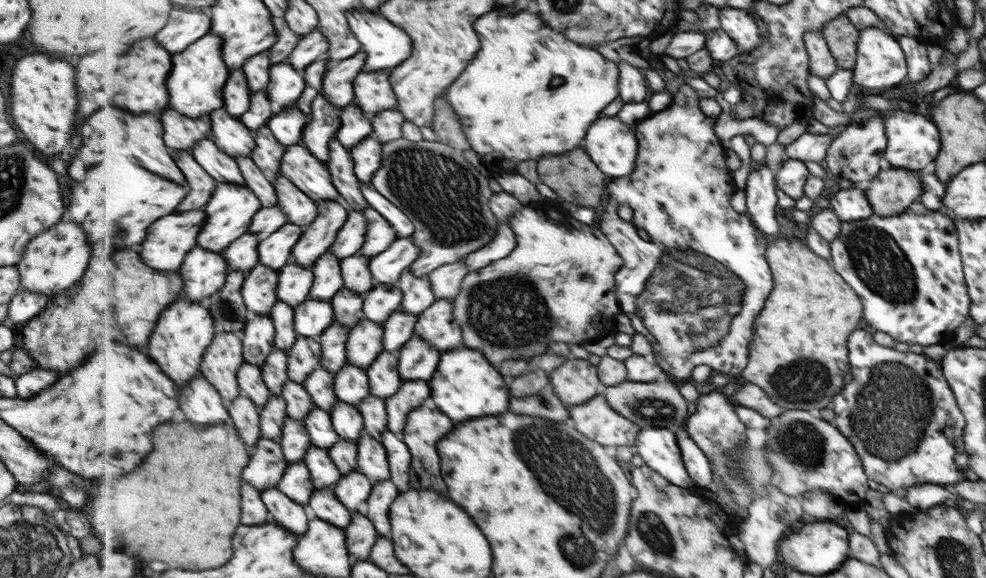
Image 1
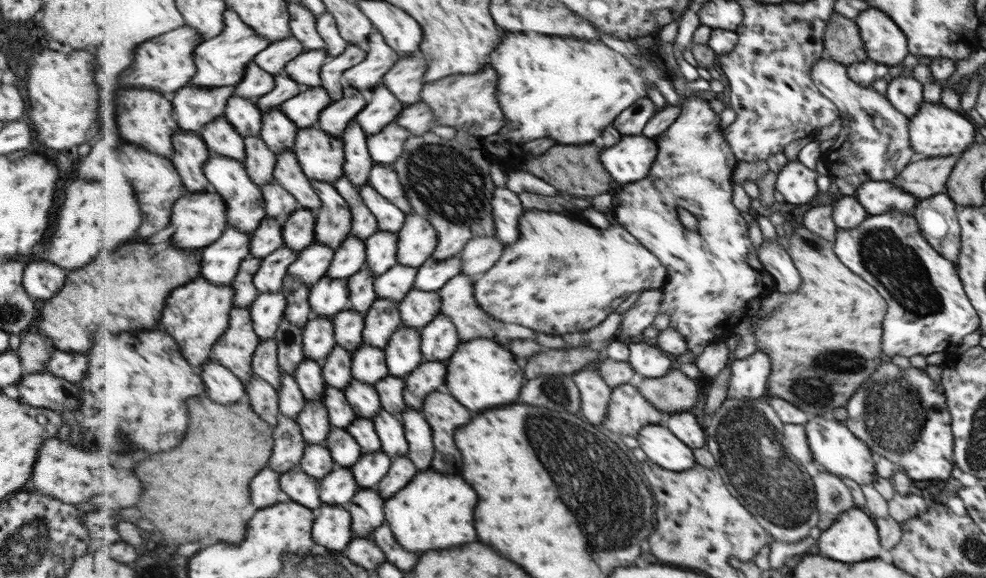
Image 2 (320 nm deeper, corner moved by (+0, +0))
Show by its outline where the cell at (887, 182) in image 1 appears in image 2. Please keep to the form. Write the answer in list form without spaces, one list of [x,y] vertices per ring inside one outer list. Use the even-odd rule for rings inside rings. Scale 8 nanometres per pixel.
[[[957,155],[927,157],[905,166],[891,184],[912,194],[917,201],[945,193],[948,177],[956,166]]]

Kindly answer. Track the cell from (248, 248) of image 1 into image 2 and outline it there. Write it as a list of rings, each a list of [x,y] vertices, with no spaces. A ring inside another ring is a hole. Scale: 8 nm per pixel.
[[[266,217],[261,222],[261,226],[252,234],[252,254],[250,257],[264,259],[285,245],[282,220]]]

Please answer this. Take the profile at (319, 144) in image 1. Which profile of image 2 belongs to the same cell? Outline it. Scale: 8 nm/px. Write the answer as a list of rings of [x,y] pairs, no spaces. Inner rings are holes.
[[[345,84],[345,96],[329,106],[321,114],[319,128],[329,131],[329,134],[342,136],[349,124],[356,119],[368,104],[368,94],[359,92],[357,88]]]

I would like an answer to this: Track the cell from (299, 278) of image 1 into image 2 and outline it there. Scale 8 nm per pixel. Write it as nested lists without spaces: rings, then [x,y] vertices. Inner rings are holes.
[[[315,241],[300,251],[299,258],[289,266],[288,272],[313,286],[327,276],[335,257],[336,250],[333,247]]]

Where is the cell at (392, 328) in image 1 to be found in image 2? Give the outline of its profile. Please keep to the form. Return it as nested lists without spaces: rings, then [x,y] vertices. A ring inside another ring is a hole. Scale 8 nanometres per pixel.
[[[413,289],[400,302],[403,326],[422,329],[442,313],[442,298],[438,291],[425,292]]]

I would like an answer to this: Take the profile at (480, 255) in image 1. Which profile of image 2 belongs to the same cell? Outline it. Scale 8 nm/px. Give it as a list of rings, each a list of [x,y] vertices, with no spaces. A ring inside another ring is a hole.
[[[497,188],[492,200],[496,235],[504,242],[505,248],[509,244],[517,242],[520,235],[519,226],[521,216],[526,209],[523,206],[520,196],[511,192],[509,188]]]

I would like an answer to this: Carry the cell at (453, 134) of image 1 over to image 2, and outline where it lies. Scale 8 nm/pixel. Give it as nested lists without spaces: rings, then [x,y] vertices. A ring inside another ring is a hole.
[[[484,68],[481,74],[449,75],[447,78],[426,84],[421,100],[431,106],[439,125],[465,130],[468,134],[484,138],[497,134],[505,126],[505,114],[497,102],[499,76],[495,68]]]

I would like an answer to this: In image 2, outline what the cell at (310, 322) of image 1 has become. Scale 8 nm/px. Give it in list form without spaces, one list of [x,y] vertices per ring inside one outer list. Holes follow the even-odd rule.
[[[323,277],[310,287],[310,303],[314,316],[334,317],[344,310],[353,309],[350,288],[346,279]]]

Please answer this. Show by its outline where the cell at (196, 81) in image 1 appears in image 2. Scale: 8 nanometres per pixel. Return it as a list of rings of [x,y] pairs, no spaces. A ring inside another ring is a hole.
[[[228,9],[225,13],[225,30],[219,36],[203,42],[199,46],[197,54],[197,68],[199,74],[193,78],[193,84],[197,86],[235,86],[244,81],[248,66],[253,60],[263,52],[272,42],[268,38],[263,38],[257,31],[249,26],[241,15],[233,9]]]

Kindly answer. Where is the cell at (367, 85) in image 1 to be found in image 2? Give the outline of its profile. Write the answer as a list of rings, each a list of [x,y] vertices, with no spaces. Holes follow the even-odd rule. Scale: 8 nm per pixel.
[[[421,54],[402,57],[399,62],[383,77],[383,86],[387,86],[397,100],[406,106],[421,101],[425,76],[428,72],[428,60]]]

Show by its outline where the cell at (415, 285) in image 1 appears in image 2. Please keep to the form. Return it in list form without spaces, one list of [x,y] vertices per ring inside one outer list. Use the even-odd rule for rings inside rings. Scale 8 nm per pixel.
[[[460,256],[447,260],[437,260],[435,257],[428,258],[427,262],[419,269],[415,289],[425,292],[437,291],[454,276],[460,275],[462,268],[463,261]]]

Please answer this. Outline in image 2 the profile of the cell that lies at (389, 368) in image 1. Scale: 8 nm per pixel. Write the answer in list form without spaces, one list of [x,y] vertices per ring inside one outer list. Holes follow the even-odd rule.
[[[401,326],[386,346],[390,374],[407,378],[425,362],[421,350],[422,329]]]

